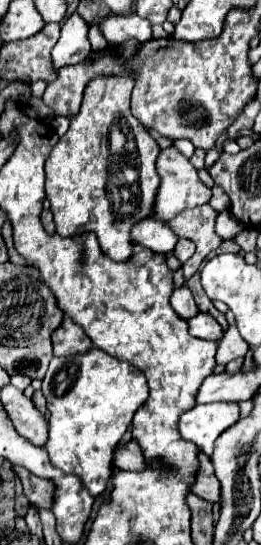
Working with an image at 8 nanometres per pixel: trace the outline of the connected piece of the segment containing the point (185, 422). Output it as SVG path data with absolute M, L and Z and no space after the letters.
M213 402L193 406L179 418L179 432L183 440L197 444L207 456L211 456L217 436L239 420L239 408L235 402Z

